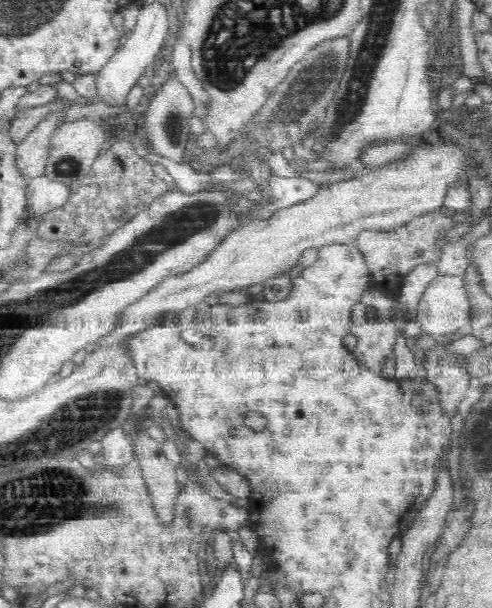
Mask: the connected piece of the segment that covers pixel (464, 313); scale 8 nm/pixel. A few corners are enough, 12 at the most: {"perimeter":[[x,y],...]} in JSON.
{"perimeter":[[462,277],[426,285],[414,320],[432,336],[470,326]]}

